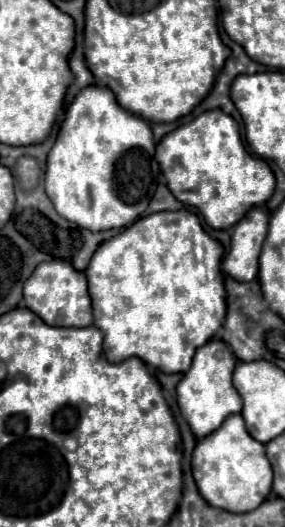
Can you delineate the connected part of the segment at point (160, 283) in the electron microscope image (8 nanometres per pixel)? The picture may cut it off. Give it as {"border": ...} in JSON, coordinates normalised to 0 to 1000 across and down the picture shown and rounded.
{"border":[[[558,400],[354,461],[298,510],[333,617],[361,628],[361,666],[389,689],[488,677],[572,708],[649,708],[684,662],[719,655],[789,609],[789,545],[768,514],[782,465],[733,450],[677,400]]]}

